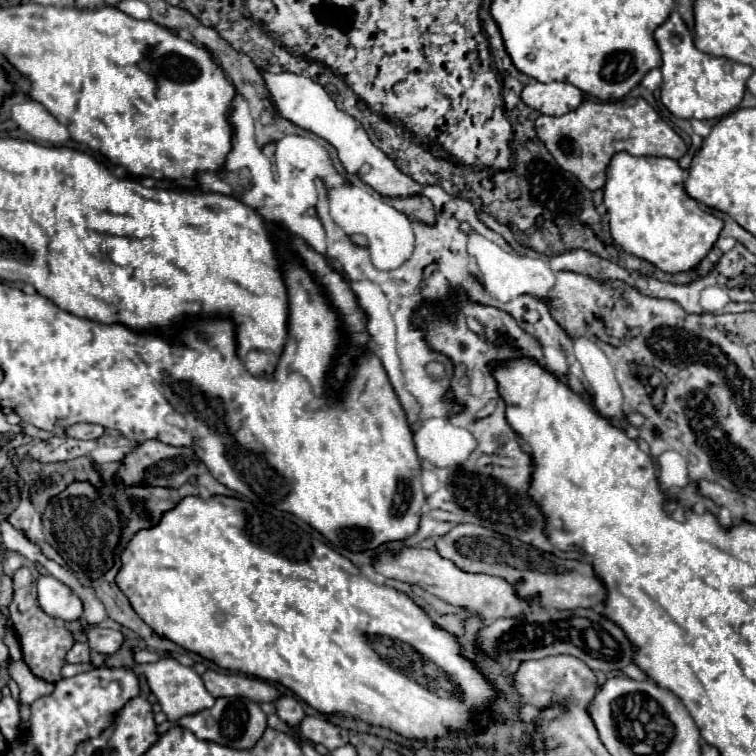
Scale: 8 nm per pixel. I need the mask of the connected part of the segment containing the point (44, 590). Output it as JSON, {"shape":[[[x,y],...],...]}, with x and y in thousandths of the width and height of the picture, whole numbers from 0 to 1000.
{"shape":[[[53,761],[48,771],[50,800],[66,816],[82,821],[101,821],[108,816],[108,795],[95,784],[90,774],[69,761]]]}

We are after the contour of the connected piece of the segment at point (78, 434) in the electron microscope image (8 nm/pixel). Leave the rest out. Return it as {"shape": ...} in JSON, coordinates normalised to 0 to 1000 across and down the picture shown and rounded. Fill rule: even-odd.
{"shape":[[[103,560],[87,567],[87,575],[98,581],[130,581],[135,573],[138,567],[132,562],[119,562],[119,560]]]}

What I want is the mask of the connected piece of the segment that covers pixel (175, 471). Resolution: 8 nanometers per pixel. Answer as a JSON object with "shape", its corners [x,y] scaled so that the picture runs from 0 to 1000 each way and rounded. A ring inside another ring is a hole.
{"shape":[[[190,583],[183,591],[177,591],[167,604],[159,610],[156,636],[164,642],[209,642],[222,647],[235,647],[243,639],[249,639],[262,620],[262,604],[251,591],[228,591],[217,589],[212,583]]]}

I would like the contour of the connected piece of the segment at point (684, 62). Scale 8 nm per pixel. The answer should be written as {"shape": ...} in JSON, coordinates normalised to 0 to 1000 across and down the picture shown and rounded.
{"shape":[[[889,15],[886,22],[865,41],[865,52],[876,67],[876,123],[881,144],[899,157],[950,157],[974,144],[984,128],[987,107],[995,99],[992,86],[966,81],[960,75],[939,75],[918,62],[915,46],[902,22]]]}

